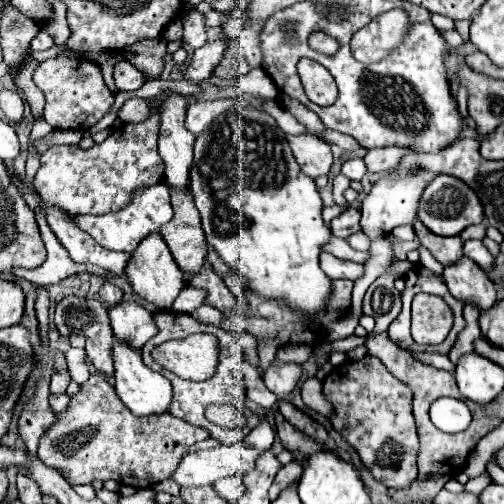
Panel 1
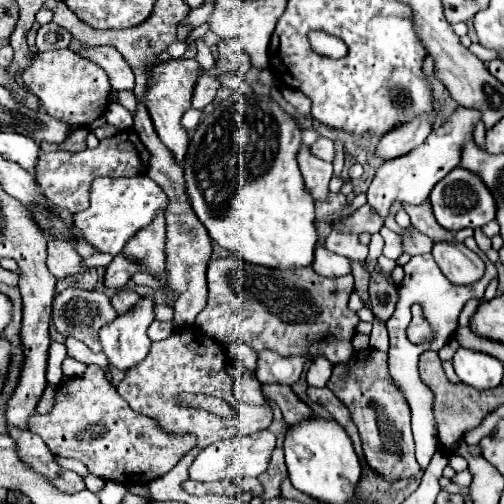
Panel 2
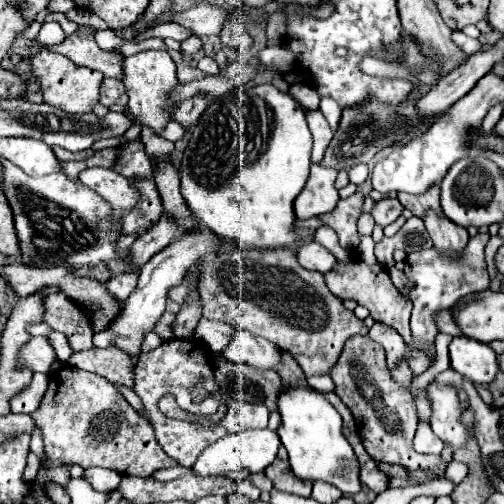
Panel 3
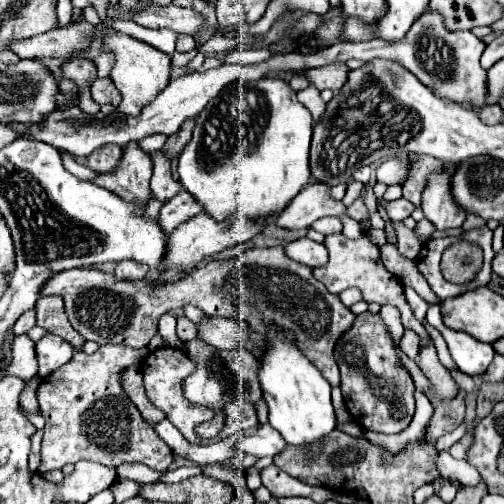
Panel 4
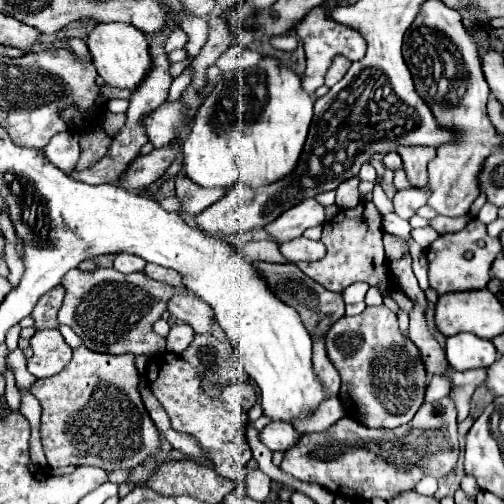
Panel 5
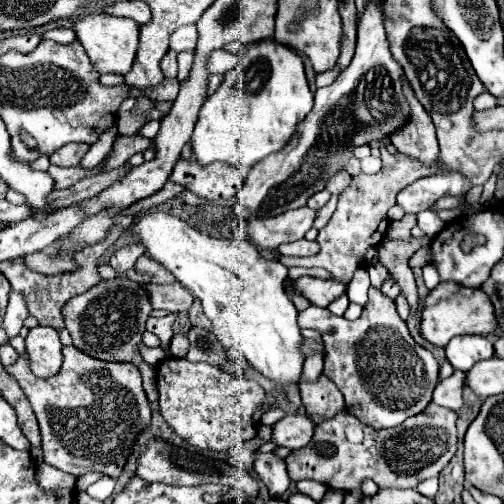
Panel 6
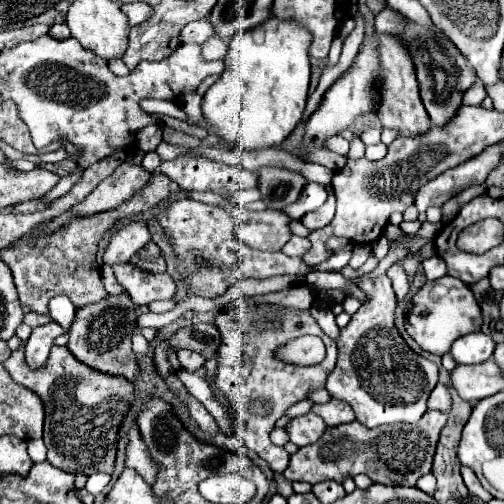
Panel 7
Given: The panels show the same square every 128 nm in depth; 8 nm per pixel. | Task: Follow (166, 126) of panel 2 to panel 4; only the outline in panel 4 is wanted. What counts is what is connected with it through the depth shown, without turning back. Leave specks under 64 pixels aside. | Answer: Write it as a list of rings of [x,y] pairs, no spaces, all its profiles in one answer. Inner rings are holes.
[[[110,32],[106,34],[106,50],[116,54],[114,68],[110,70],[110,78],[124,96],[124,100],[118,106],[118,112],[128,114],[128,116],[138,116],[144,106],[148,106],[170,82],[170,56],[152,48],[150,44],[138,42],[126,34],[120,32]]]

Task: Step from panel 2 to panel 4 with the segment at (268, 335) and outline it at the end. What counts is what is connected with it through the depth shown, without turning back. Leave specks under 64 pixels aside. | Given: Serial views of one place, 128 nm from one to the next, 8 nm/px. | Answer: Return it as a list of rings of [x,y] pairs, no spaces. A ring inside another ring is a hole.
[[[282,246],[276,248],[250,248],[236,260],[208,260],[206,264],[198,266],[194,272],[190,272],[186,278],[182,278],[176,284],[168,286],[152,286],[150,280],[142,280],[136,284],[130,284],[128,280],[116,280],[112,274],[104,274],[98,270],[64,270],[56,276],[48,278],[40,292],[56,292],[64,298],[66,314],[70,318],[70,324],[86,338],[94,340],[98,344],[124,344],[132,348],[144,348],[152,340],[152,336],[158,330],[158,318],[164,312],[182,308],[184,304],[194,304],[200,310],[204,310],[208,316],[222,316],[222,318],[244,318],[248,320],[248,326],[268,336],[270,326],[266,322],[272,322],[276,328],[282,328],[284,332],[294,336],[294,344],[300,348],[300,352],[320,370],[320,374],[332,384],[340,384],[338,364],[334,360],[334,346],[338,338],[352,328],[356,314],[352,314],[350,308],[346,308],[336,294],[330,294],[312,274],[312,268],[302,266],[300,262],[294,262],[286,256]]]

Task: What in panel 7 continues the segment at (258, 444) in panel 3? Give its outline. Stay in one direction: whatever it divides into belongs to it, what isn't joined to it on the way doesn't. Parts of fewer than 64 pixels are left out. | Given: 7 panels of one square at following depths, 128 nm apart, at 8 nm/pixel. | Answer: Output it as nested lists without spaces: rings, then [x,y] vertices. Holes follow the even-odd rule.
[[[312,412],[298,416],[298,418],[292,418],[286,424],[286,432],[290,436],[290,442],[294,442],[296,446],[314,444],[322,436],[324,428],[326,428],[324,420],[320,420],[320,416],[312,414]]]

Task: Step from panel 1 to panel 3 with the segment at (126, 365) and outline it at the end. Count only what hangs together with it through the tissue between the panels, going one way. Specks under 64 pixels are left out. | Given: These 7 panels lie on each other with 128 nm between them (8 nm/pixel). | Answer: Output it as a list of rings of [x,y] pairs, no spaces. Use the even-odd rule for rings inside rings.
[[[200,228],[198,232],[192,234],[182,234],[178,240],[174,240],[172,244],[168,244],[162,252],[158,252],[156,256],[152,256],[142,268],[140,268],[140,276],[138,276],[138,286],[132,292],[132,296],[128,300],[122,302],[118,316],[108,324],[106,330],[100,330],[94,334],[94,346],[116,346],[122,352],[126,352],[128,356],[140,356],[142,354],[142,342],[144,336],[148,332],[154,330],[154,326],[158,324],[160,316],[164,314],[164,306],[166,306],[166,294],[170,286],[182,284],[186,272],[200,260],[204,260],[210,252],[216,250],[216,236],[212,236],[212,232],[206,232],[206,228]]]

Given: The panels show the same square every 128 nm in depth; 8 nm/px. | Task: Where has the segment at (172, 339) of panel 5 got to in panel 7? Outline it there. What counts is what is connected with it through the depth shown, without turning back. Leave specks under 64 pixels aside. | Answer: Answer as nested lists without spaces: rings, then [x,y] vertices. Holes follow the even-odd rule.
[[[184,348],[178,350],[178,360],[180,360],[182,368],[186,368],[186,370],[196,370],[206,362],[204,356],[200,356],[200,354],[192,352],[192,350],[184,350]]]

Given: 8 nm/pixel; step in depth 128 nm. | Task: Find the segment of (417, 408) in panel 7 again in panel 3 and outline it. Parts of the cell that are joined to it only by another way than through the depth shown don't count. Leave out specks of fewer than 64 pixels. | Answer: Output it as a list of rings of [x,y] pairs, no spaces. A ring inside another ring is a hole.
[[[354,336],[352,340],[348,340],[336,366],[330,370],[330,378],[336,384],[334,392],[352,410],[358,434],[362,436],[364,448],[374,462],[398,464],[408,472],[436,468],[436,472],[442,474],[438,456],[418,454],[412,448],[418,424],[416,408],[412,408],[412,396],[408,396],[408,392],[404,392],[404,388],[400,388],[398,384],[392,384],[390,370],[386,366],[386,354],[380,344],[376,344],[368,336]]]

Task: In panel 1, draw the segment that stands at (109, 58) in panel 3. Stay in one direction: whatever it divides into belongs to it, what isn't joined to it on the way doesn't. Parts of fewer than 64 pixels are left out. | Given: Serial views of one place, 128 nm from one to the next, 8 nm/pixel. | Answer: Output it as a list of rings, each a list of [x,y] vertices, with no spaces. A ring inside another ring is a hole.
[[[122,60],[122,62],[118,62],[118,64],[114,66],[114,82],[116,82],[118,90],[136,92],[138,88],[144,86],[146,78],[144,78],[144,74],[142,74],[136,66],[132,66],[130,62]]]

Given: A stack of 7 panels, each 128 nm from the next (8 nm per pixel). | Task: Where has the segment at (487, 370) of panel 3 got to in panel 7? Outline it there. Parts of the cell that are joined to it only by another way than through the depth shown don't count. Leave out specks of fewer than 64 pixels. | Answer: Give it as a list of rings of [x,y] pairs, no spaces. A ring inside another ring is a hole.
[[[476,332],[476,334],[466,334],[466,336],[458,338],[452,344],[450,354],[456,360],[456,364],[480,364],[480,362],[492,358],[494,346],[496,346],[496,342],[492,340],[492,336],[488,336],[484,332]]]

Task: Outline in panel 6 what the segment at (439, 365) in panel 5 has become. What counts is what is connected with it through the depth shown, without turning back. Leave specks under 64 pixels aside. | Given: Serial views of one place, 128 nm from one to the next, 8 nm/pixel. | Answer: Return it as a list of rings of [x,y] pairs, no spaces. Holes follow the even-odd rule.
[[[424,236],[422,240],[412,238],[410,244],[398,242],[398,240],[382,240],[378,244],[378,262],[388,268],[388,272],[392,274],[392,280],[400,286],[400,294],[410,304],[410,316],[418,312],[418,290],[416,290],[414,274],[408,266],[408,258],[428,242],[430,242],[430,236]]]

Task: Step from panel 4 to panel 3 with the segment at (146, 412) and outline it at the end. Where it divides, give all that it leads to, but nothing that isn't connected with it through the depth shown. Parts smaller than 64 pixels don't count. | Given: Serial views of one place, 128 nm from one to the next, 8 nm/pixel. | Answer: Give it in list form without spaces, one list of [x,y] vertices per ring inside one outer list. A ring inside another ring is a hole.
[[[90,348],[86,352],[78,352],[68,360],[70,366],[82,368],[94,374],[108,378],[110,382],[118,382],[124,386],[132,386],[132,364],[130,358],[124,356],[118,348]]]

